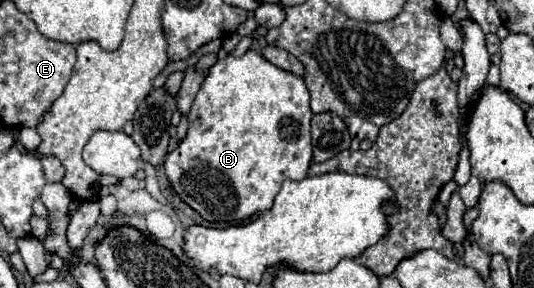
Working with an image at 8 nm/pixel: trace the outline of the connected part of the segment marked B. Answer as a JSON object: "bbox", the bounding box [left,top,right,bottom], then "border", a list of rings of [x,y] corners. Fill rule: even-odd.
{"bbox":[166,50,312,224],"border":[[[220,50],[216,64],[208,68],[206,78],[194,98],[188,114],[188,134],[166,158],[166,176],[170,178],[178,196],[208,222],[230,224],[236,220],[246,220],[252,214],[272,206],[272,200],[280,192],[284,178],[306,178],[312,162],[310,118],[310,94],[304,78],[270,64],[256,50],[248,50],[240,58]]]}

